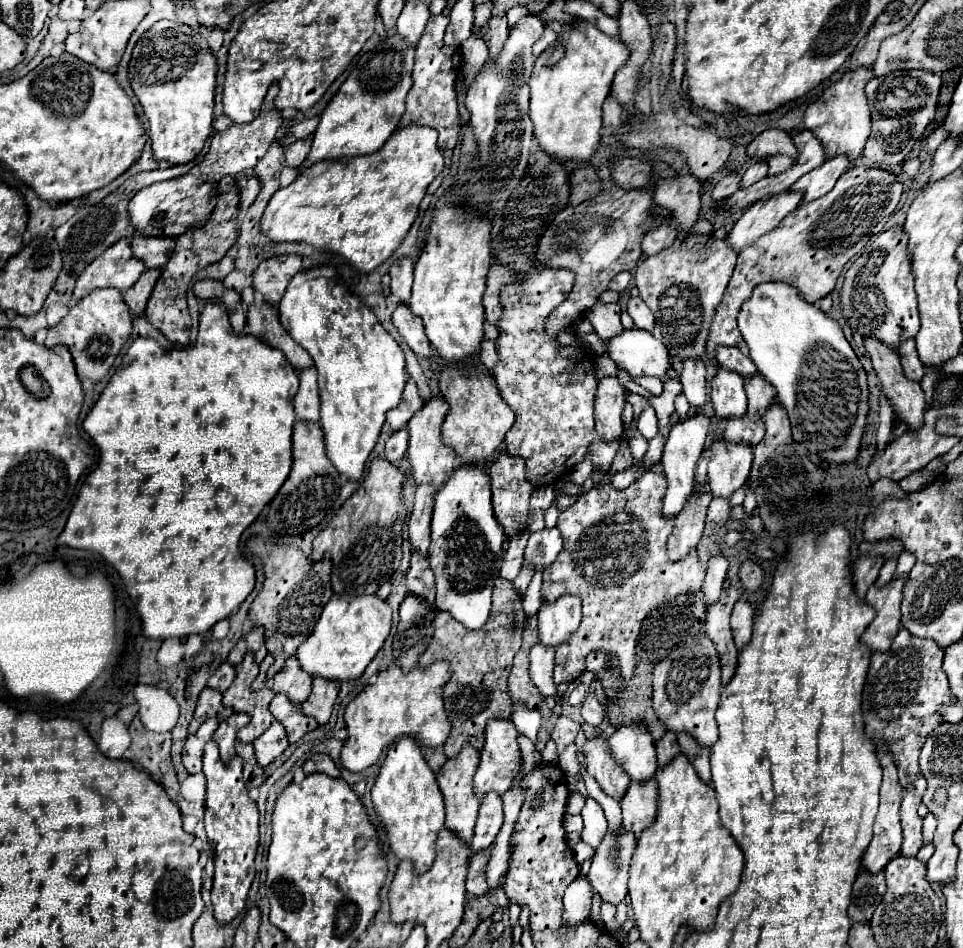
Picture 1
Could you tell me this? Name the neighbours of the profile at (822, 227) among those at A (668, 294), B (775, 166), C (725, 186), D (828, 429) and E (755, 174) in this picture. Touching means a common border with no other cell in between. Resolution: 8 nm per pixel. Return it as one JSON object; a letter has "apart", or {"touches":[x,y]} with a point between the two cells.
{"A":{"touches":[717,305]},"B":"apart","C":"apart","D":{"touches":[764,283]},"E":"apart"}

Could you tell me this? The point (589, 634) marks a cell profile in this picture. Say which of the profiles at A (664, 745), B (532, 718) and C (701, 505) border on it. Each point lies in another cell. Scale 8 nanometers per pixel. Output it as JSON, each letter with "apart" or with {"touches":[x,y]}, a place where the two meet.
{"A":"apart","B":"apart","C":{"touches":[666,545]}}

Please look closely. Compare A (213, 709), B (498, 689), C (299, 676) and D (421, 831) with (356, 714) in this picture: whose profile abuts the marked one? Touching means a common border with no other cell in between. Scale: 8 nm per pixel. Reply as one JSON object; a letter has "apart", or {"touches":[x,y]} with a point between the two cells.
{"A":"apart","B":{"touches":[441,693]},"C":"apart","D":{"touches":[406,736]}}

